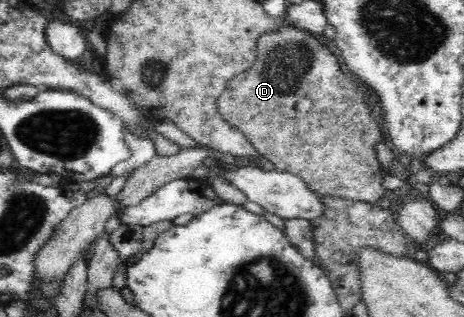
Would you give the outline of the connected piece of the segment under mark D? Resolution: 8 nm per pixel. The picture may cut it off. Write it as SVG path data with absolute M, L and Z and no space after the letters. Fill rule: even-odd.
M284 23L284 26L278 32L265 34L258 39L256 64L252 69L248 69L244 75L240 75L240 77L232 79L232 83L228 83L228 89L224 89L224 93L218 97L216 109L228 124L242 131L246 140L251 142L260 156L264 156L270 163L273 163L274 170L285 171L301 177L308 189L315 191L320 196L331 195L342 199L376 204L378 199L384 197L387 192L382 186L382 179L384 179L386 173L378 162L375 150L376 143L385 140L384 131L380 130L381 126L378 125L378 119L374 117L374 111L366 100L368 97L358 89L358 85L355 85L350 77L341 71L337 58L335 48L326 40L321 42L320 37Z

